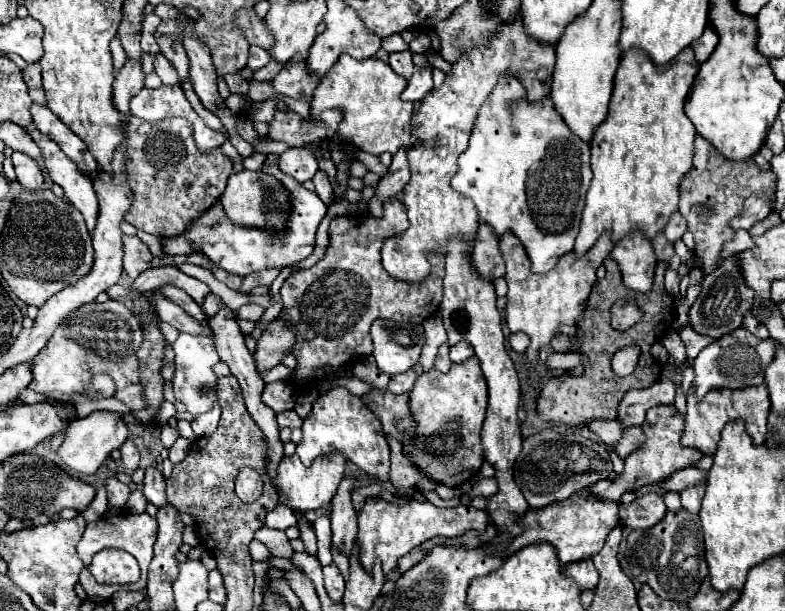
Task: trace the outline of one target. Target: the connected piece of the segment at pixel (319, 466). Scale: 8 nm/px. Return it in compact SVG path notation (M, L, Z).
M338 452L330 454L330 456L318 456L312 466L304 466L300 464L300 458L296 454L292 456L284 456L280 466L278 466L278 490L282 490L288 496L288 502L292 508L300 510L300 512L308 512L308 510L318 510L326 504L330 504L330 500L336 494L336 488L340 484L340 480L344 478L344 468L346 468L346 458L340 456Z

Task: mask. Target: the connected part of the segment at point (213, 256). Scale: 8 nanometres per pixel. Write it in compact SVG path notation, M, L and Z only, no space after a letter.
M262 164L262 172L276 176L284 188L290 194L290 216L288 216L288 224L284 226L284 234L280 238L274 238L270 234L266 234L260 228L254 226L238 226L232 220L228 220L224 208L220 202L216 202L210 210L206 210L202 216L196 218L196 222L192 222L188 226L188 230L182 234L182 238L186 238L188 242L192 242L192 252L200 252L204 254L214 268L226 270L230 274L236 276L248 276L256 270L264 270L264 268L282 268L282 266L292 266L300 260L304 260L306 256L312 254L314 250L314 238L316 238L316 228L320 224L320 220L326 216L326 204L310 190L306 190L304 186L300 186L296 180L292 180L292 176L284 174L278 164Z

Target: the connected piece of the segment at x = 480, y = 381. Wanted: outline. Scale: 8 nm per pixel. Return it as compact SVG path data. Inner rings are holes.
M476 356L462 364L454 364L450 372L442 374L432 368L418 376L410 390L410 408L418 424L416 444L408 444L408 460L426 472L434 482L458 488L464 480L472 480L484 462L480 444L480 430L486 416L488 388Z

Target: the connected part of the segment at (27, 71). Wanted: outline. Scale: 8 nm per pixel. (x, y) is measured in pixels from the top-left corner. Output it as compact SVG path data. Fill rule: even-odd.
M28 64L22 70L22 78L28 88L40 88L40 64Z

